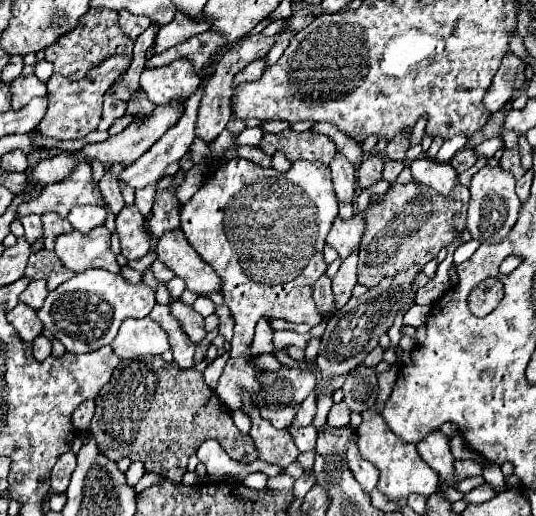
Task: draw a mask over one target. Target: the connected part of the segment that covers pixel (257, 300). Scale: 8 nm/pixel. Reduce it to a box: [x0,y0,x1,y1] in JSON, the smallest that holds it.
[181,159,337,411]

